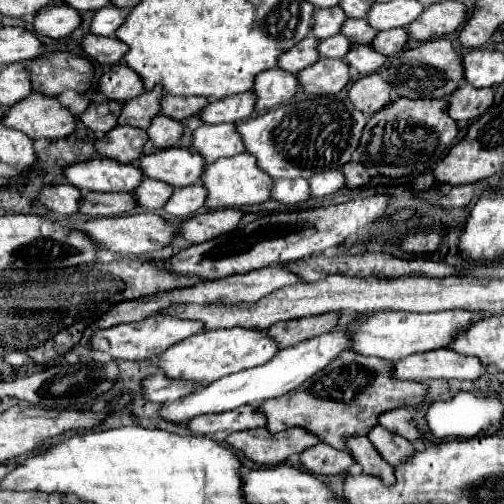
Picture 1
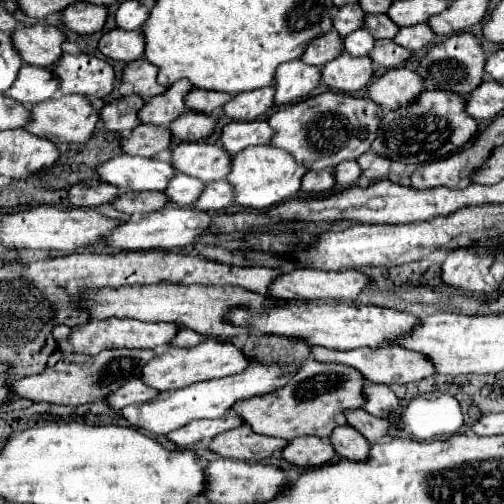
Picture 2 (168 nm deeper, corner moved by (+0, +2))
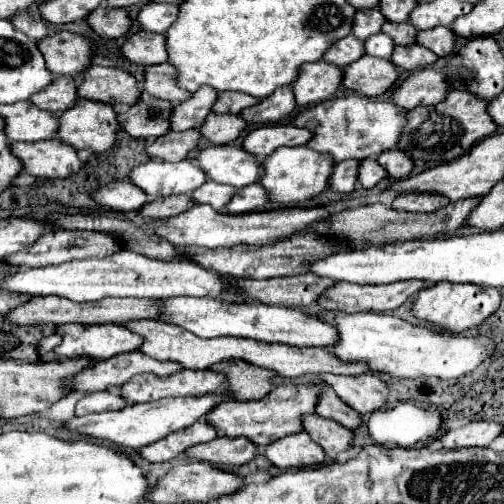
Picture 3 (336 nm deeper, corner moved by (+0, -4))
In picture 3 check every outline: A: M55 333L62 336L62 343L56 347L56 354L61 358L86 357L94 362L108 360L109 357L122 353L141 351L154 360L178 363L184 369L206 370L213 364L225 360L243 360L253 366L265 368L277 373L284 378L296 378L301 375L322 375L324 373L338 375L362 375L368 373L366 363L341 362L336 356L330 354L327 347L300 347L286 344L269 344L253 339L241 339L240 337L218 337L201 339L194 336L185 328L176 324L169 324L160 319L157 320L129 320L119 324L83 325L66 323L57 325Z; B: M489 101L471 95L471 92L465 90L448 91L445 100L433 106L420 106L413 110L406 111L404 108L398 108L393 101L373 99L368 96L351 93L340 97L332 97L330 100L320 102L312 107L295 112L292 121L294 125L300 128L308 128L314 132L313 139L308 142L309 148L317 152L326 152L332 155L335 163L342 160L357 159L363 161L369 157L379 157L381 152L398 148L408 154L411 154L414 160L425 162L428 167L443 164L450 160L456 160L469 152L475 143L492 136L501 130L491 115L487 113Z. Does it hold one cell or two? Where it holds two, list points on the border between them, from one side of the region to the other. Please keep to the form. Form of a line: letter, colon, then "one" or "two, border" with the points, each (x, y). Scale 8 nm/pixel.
A: two, border (121, 325), (140, 337), (141, 343), (137, 348), (138, 350)
B: two, border (408, 111), (407, 119), (397, 141), (398, 147)

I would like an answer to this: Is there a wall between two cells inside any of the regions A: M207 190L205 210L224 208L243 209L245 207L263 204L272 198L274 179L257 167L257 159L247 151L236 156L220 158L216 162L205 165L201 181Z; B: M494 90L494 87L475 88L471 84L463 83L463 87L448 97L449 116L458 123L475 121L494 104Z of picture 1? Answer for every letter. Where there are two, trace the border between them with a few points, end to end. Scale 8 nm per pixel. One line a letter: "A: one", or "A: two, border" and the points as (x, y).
A: one
B: one

